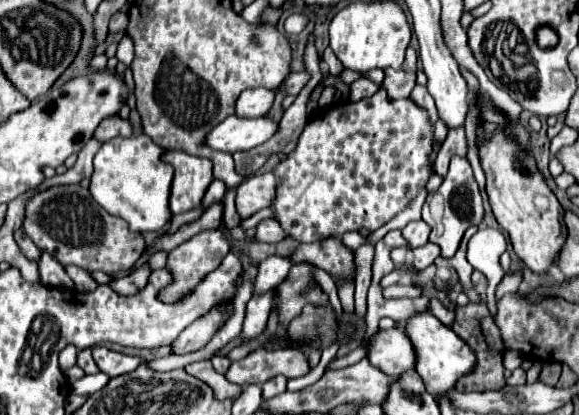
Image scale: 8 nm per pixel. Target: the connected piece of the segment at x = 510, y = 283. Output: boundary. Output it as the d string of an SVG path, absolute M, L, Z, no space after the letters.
M515 273L515 275L505 275L503 281L499 283L497 287L497 297L503 297L507 293L517 293L521 287L521 275Z

